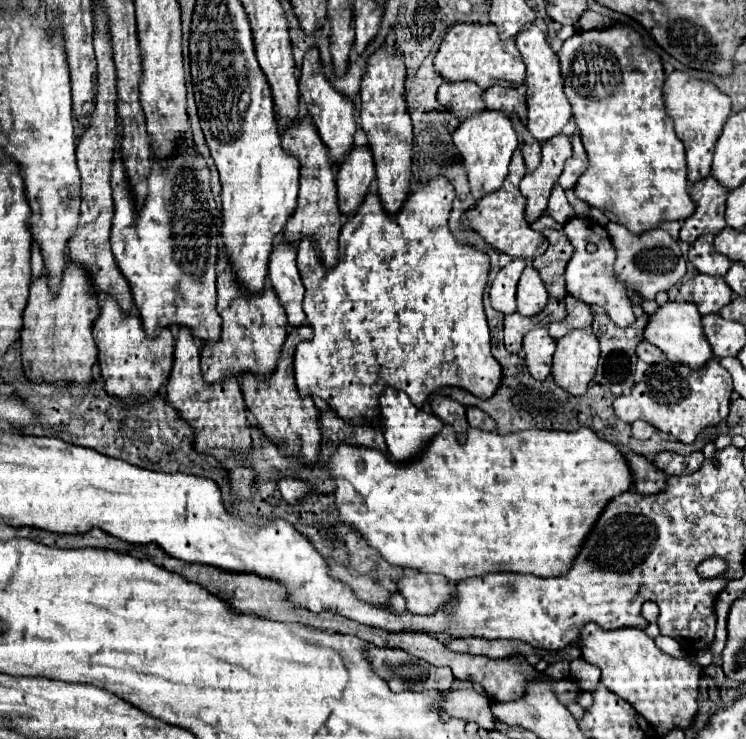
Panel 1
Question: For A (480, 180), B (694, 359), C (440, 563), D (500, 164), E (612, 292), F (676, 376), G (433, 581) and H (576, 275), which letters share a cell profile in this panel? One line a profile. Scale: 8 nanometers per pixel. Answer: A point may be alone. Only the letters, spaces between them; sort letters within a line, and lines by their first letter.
A D
B
C
E H
F
G

